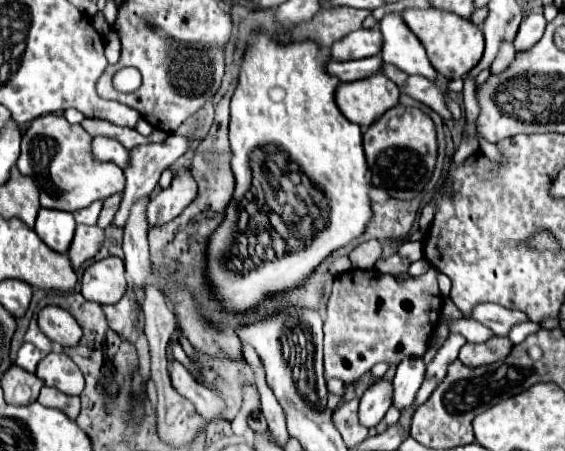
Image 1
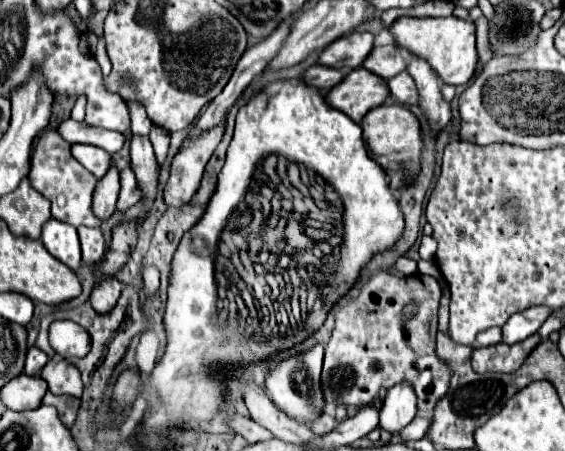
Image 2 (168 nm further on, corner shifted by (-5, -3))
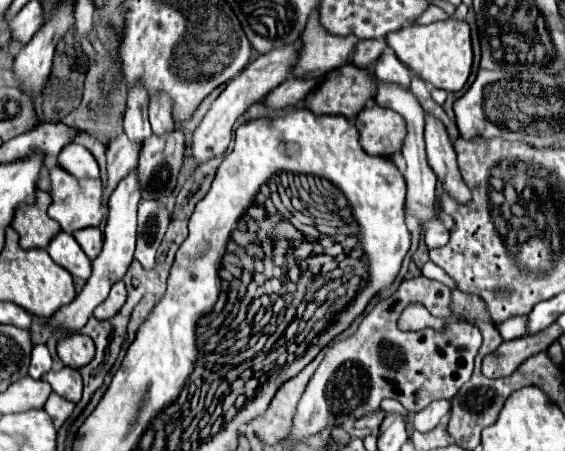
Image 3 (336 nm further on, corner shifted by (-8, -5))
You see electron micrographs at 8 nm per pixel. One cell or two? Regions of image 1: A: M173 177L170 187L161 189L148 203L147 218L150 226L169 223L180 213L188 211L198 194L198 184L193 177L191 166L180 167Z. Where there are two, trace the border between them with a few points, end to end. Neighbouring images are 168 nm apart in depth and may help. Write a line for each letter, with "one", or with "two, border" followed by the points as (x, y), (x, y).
A: one

